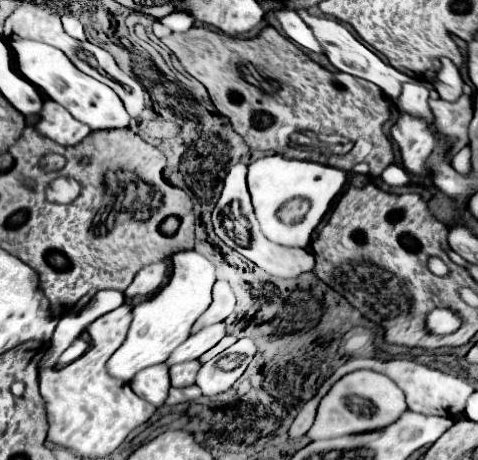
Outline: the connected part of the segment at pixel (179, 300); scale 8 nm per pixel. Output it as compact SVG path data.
M194 250L176 252L172 256L172 274L168 284L156 296L146 300L146 306L138 304L138 310L132 310L134 320L128 330L128 336L124 344L106 362L108 374L124 382L130 382L142 368L166 362L172 350L190 336L196 318L210 306L214 282L216 282L216 274L210 260L206 260L202 254Z

